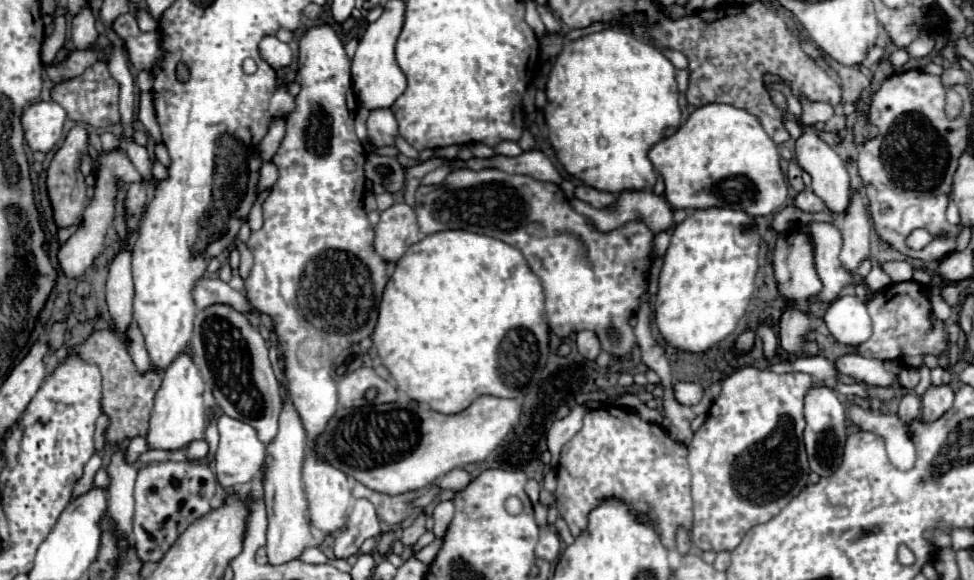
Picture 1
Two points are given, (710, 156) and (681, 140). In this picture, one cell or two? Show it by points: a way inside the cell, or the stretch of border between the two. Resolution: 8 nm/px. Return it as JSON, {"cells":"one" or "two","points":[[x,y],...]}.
{"cells":"one","points":[[684,137]]}

